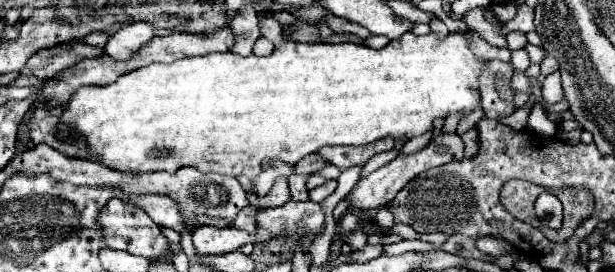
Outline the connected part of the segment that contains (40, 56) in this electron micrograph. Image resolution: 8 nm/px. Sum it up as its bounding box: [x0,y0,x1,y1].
[21,41,101,79]

